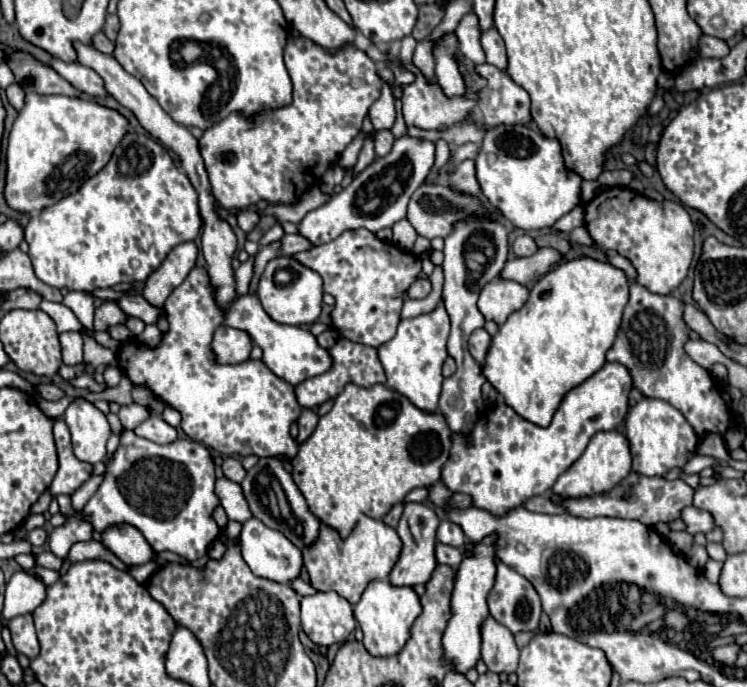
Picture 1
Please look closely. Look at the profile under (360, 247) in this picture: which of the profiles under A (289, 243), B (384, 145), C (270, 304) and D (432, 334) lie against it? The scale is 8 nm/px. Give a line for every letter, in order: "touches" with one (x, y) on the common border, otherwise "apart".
A: touches (303, 250)
B: apart
C: touches (312, 270)
D: touches (393, 336)

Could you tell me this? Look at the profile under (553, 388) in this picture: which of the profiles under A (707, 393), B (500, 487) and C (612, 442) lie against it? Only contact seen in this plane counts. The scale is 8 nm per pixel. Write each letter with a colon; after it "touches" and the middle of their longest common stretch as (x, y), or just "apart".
A: touches (620, 323)
B: touches (558, 405)
C: apart

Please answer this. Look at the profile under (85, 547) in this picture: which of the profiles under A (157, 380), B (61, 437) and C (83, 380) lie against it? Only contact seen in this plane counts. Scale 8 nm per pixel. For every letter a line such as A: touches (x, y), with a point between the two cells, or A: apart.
A: apart
B: apart
C: apart

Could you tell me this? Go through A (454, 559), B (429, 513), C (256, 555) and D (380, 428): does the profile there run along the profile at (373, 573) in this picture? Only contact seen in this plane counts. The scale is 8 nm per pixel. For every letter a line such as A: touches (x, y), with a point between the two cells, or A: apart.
A: apart
B: touches (399, 554)
C: touches (302, 558)
D: touches (354, 525)

